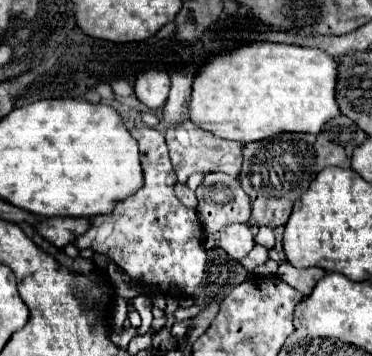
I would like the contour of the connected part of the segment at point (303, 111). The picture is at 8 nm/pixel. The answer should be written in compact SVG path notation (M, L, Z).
M252 43L206 59L194 77L188 119L242 145L278 133L320 133L324 123L340 115L334 99L338 63L322 49Z

